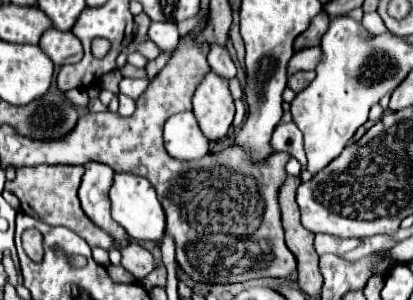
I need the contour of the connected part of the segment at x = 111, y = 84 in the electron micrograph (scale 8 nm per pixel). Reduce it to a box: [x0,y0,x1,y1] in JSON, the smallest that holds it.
[100,70,122,94]

